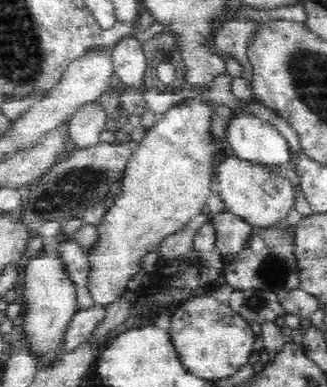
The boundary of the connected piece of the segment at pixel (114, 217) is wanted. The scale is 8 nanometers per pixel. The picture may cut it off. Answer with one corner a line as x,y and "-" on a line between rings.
191,100
171,107
146,130
133,155
125,161
119,191
98,225
95,241
84,249
87,258
87,285
95,305
107,305
120,299
142,277
141,263
149,253
159,251
161,242
195,216
201,215
212,193
210,176
212,146
209,119
214,107

